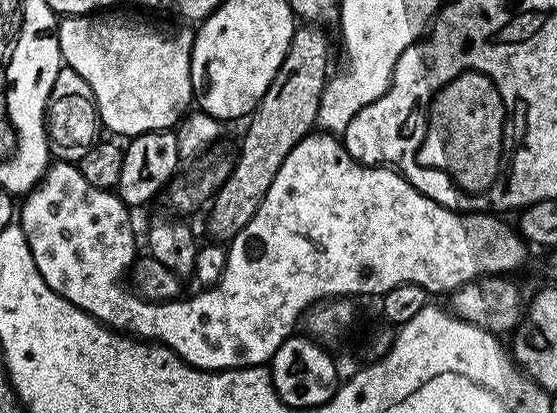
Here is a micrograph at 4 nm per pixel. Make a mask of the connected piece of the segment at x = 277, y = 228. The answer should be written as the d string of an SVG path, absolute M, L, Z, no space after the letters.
M310 133L305 136L304 139L300 139L299 142L295 145L295 149L291 149L291 153L287 153L287 157L283 161L283 165L279 165L279 173L275 173L275 181L271 181L271 189L267 189L267 197L263 197L263 201L259 205L259 209L255 213L255 217L251 217L251 221L248 225L245 226L244 229L237 234L237 236L232 239L232 241L228 244L227 254L225 256L225 272L221 275L221 280L217 282L216 285L210 286L208 288L209 291L206 295L193 295L188 299L188 297L182 297L179 299L173 299L170 303L152 303L151 301L147 301L146 299L141 298L140 295L137 294L136 291L133 290L132 286L127 282L127 276L130 274L131 268L138 258L139 250L137 251L137 239L133 236L133 223L129 220L129 215L131 215L130 208L126 207L124 201L116 195L112 190L106 189L104 187L96 187L95 185L91 185L91 181L87 181L87 177L83 177L83 173L81 172L80 166L76 162L73 163L57 163L57 161L50 162L49 168L46 169L45 175L41 179L40 183L37 184L36 187L33 188L32 191L28 192L20 200L19 203L19 225L23 229L23 233L27 237L27 245L31 249L31 257L35 257L35 269L39 269L39 277L43 277L43 281L47 281L47 285L57 294L59 299L66 299L67 301L71 301L71 305L75 305L79 309L83 309L86 313L92 317L92 319L99 320L100 323L105 324L106 327L114 330L120 331L126 335L132 335L142 341L156 341L161 344L163 347L170 347L175 354L183 360L185 363L189 363L193 367L198 367L201 371L232 371L239 367L259 367L265 364L268 364L270 360L273 358L273 354L278 351L278 349L283 345L283 341L287 341L294 334L293 331L298 330L299 324L302 322L303 316L306 311L309 310L310 307L326 300L326 299L340 299L342 297L358 297L357 295L374 295L374 297L380 297L386 295L388 291L391 289L395 289L395 285L403 285L404 283L414 283L415 285L423 285L423 289L430 293L436 293L436 291L445 291L444 293L452 293L457 290L458 287L463 286L464 283L474 282L484 276L487 275L500 275L504 276L506 273L513 273L509 271L517 271L521 266L525 263L525 250L527 250L527 244L524 239L521 238L520 234L512 226L509 227L504 223L504 218L498 217L493 213L462 213L460 211L453 211L450 207L444 207L443 205L439 205L435 200L431 197L427 197L423 193L419 193L416 191L414 187L404 179L397 171L393 170L392 167L388 165L382 165L379 167L365 167L361 163L357 163L352 159L351 156L347 153L347 149L345 148L344 142L336 134L333 133Z

